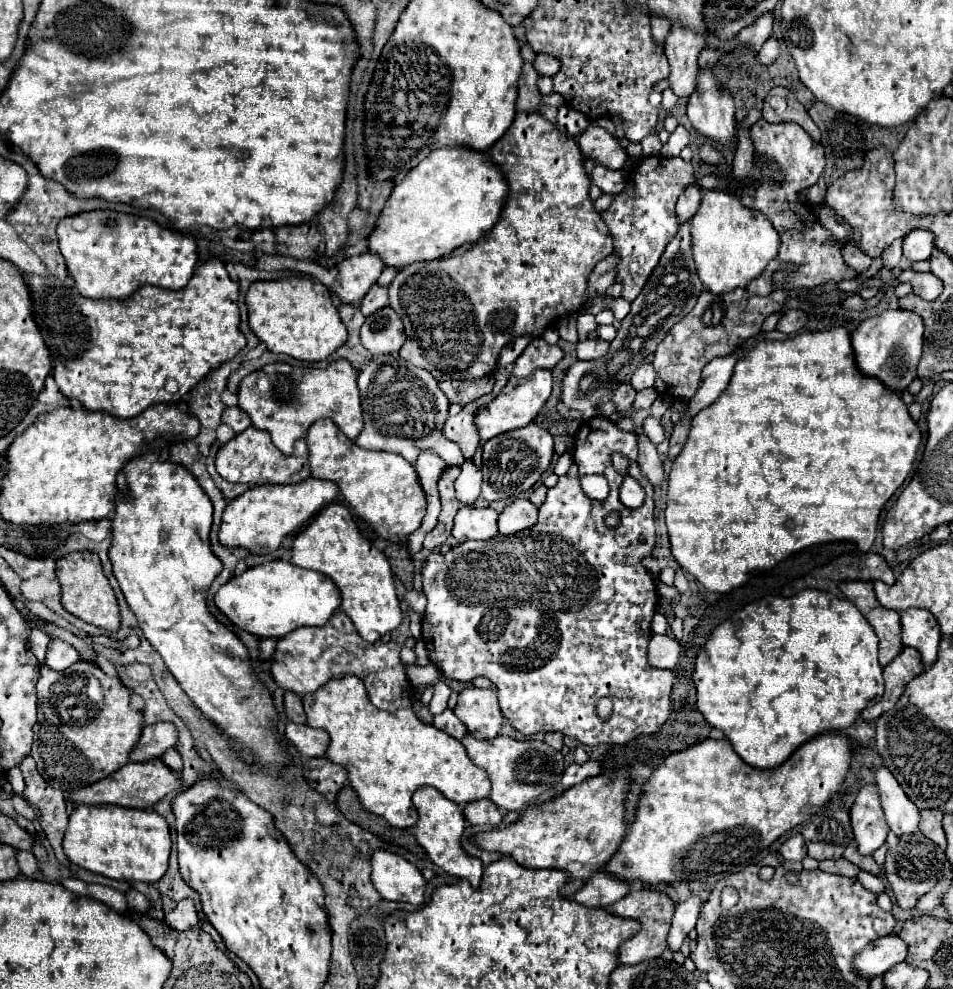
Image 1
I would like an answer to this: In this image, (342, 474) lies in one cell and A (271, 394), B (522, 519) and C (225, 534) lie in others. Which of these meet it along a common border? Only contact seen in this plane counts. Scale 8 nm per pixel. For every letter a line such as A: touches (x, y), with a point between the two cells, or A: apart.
A: touches (335, 423)
B: apart
C: touches (329, 480)

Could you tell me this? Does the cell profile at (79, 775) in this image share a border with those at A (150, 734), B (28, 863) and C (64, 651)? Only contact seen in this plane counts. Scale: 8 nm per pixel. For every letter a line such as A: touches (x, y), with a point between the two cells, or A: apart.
A: touches (136, 744)
B: apart
C: touches (57, 670)

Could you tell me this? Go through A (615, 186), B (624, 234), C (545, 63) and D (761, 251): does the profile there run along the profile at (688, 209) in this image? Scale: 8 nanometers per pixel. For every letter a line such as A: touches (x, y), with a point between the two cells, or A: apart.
A: apart
B: touches (677, 200)
C: apart
D: touches (697, 208)

